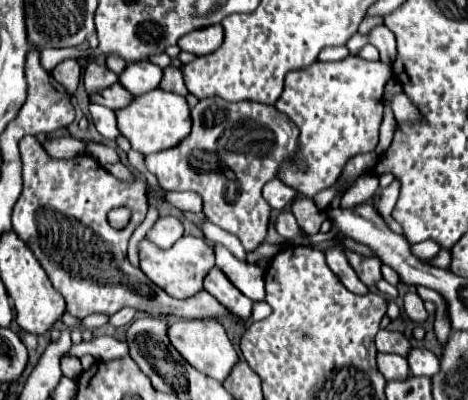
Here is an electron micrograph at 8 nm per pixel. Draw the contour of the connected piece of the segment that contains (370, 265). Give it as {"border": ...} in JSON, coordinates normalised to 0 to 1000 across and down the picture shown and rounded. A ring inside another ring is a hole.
{"border":[[[735,623],[739,643],[748,648],[748,663],[756,668],[756,678],[765,683],[769,703],[782,713],[782,718],[799,718],[812,698],[816,698],[816,683],[812,683],[812,648],[803,643],[774,643],[748,623]]]}

